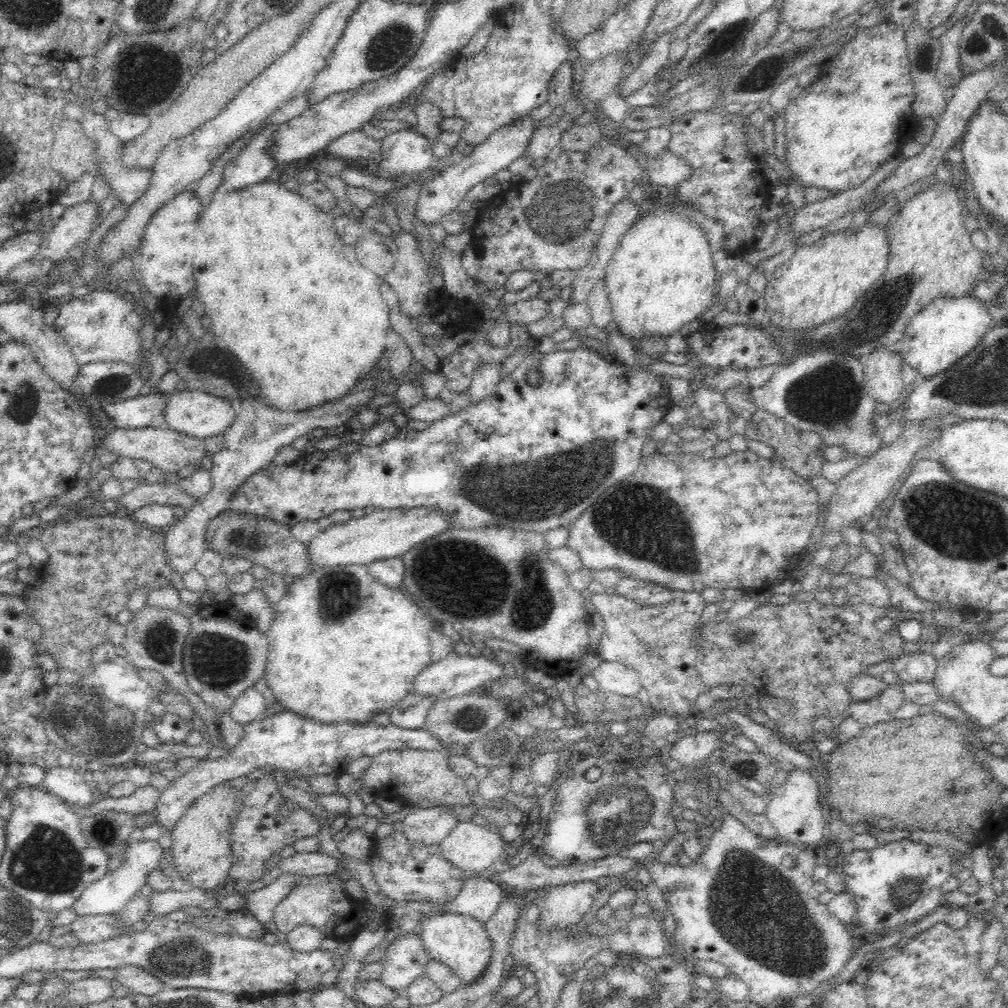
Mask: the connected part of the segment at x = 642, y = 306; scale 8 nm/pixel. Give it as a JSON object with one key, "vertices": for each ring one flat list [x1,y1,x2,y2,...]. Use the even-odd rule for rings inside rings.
{"vertices":[[648,205,647,209,641,214,641,216,638,216,638,218,634,220,634,224,624,232,624,236,620,238,620,242,618,242,618,246,616,246,616,250,614,250,614,254,612,254,612,258,608,260,604,277,606,290,608,291,614,315,613,328,615,327,616,329,621,330,621,334,625,334,625,336,641,339,643,335,658,336,658,334,662,334,662,336,670,337,671,335,674,335,674,332,676,332,681,326,684,326,684,324,688,324,688,322,698,319,701,314,709,308,709,302,717,289,716,282,718,281,715,280,715,276,720,273,720,269,712,257,713,251,710,249,711,246,708,243,704,229,699,223,696,223,696,221,690,220,688,217,684,216,681,213,681,208,681,205,668,205,668,208,662,212,662,209,655,210],[670,206,678,206,680,212,670,210]]}

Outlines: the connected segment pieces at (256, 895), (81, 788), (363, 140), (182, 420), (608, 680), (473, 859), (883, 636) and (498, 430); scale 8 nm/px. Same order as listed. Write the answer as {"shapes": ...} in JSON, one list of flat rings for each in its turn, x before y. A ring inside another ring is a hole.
{"shapes":[[[282,874,274,882,256,892,246,892,244,909,256,918,264,930,272,930,273,916,276,906,289,894,293,893,298,883,297,876]],[[54,767,46,770,40,787,57,794,70,806,88,808,94,802,85,778,72,768]],[[358,130,342,134,328,142,326,149,330,157,342,160,362,160,380,158,380,139,375,139]],[[184,386,168,394,166,407,164,407,164,419,168,430,206,441,228,430,235,422,236,414,228,400,217,398,212,394,193,391]],[[603,661,593,670,592,676,598,680,602,690,620,696,636,698,641,689,641,678,636,670,619,662]],[[460,821,439,846,443,858,462,872,487,873,494,862,505,858,505,844,502,833]],[[816,598,793,601,785,604,767,603,755,607,749,615,738,618,725,618,717,621,714,618,708,622,698,620,694,624,695,641,697,648,695,666,697,672,706,686,734,684,730,678,743,678,742,686,752,685,760,692,765,692,770,696,783,698,790,706,791,713,777,722,780,728,779,735,790,742,797,744,804,738,814,734,813,720,816,717,826,717,836,722,847,713,847,708,852,702,848,692,849,684,856,676,869,671,873,667,880,667,883,663,893,661,908,653,920,652,927,644,928,629,924,624,922,613,910,612,910,610,900,610,896,607,877,607,860,602,851,604,846,601,841,606,833,602,829,604,820,603],[888,616,892,618,893,627,888,632,881,632,874,627,877,618],[916,619,923,624,922,637,915,642,905,642,896,629,902,620]],[[579,347,570,350,570,352,564,350,564,352,544,353,540,356,540,362,536,358,538,358,536,351,530,353,530,356,526,356,513,372,503,378,498,384,497,390,491,396,478,403,466,402,443,420,436,420,430,424,416,427,412,426,407,431,400,430,393,438,385,440,382,444,368,446,361,442,351,441,325,452,320,449,312,449,307,454,299,456,290,466,267,465,264,469,260,469,249,476,236,490,236,493,232,496,229,510,255,514,259,518,274,520,278,524,284,524,288,527,294,526,296,522,300,522,300,519,307,518,317,521,319,518,332,514,335,510,353,512,354,508,362,509,368,506,375,509,418,507,436,509,436,511,444,513,450,529,475,529,494,526,534,531,542,535,553,528,569,528,576,518,584,512,584,509,590,507,598,499,600,494,636,472,641,463,641,458,647,451,645,442,650,438,655,426,663,422,664,414,668,412,671,406,668,378,655,376,649,371,646,372,638,364,625,366,614,361,611,357,599,353,597,348],[531,369,542,371,542,384,536,386,536,388,531,388,524,382,525,373]]]}

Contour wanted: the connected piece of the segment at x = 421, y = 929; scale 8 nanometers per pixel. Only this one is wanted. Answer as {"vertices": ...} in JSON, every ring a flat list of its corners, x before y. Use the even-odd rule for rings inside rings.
{"vertices":[[442,913,423,916,418,919,417,935,422,939,422,947,430,960,448,966,464,985,479,980,488,967,488,958,492,956,490,939,486,935,485,926,468,915]]}

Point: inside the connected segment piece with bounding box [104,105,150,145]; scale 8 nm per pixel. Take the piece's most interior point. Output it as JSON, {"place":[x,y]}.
{"place":[126,126]}

